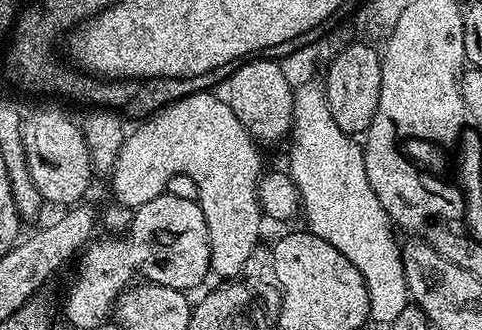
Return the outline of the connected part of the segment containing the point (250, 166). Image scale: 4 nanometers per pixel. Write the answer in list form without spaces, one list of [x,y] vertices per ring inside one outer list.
[[[213,91],[187,94],[185,97],[165,106],[160,112],[138,124],[134,133],[130,132],[122,143],[118,157],[115,159],[111,174],[113,181],[112,200],[131,210],[139,206],[150,196],[149,165],[153,173],[161,177],[162,182],[170,181],[175,175],[187,175],[187,179],[195,182],[197,188],[197,204],[203,211],[203,219],[207,219],[207,233],[211,247],[209,268],[221,279],[237,279],[242,276],[251,251],[259,247],[257,241],[261,237],[261,221],[263,214],[257,198],[257,184],[263,174],[261,167],[262,146],[254,141],[253,136],[239,123],[235,111],[228,100],[216,97]]]

